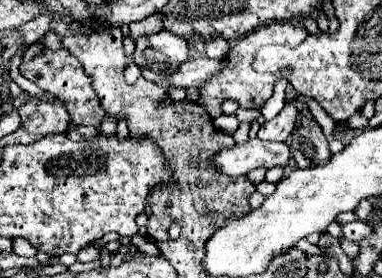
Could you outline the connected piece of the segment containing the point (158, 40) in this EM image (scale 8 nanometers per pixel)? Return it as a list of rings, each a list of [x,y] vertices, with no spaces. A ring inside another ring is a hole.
[[[166,30],[136,40],[134,64],[142,68],[142,76],[162,84],[166,74],[174,70],[188,58],[188,42],[170,34]]]

